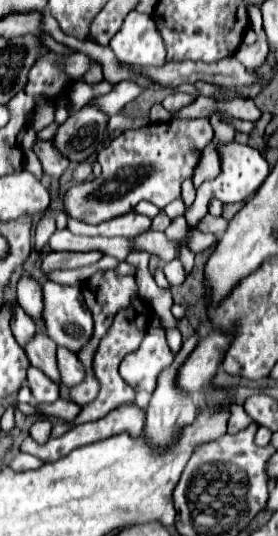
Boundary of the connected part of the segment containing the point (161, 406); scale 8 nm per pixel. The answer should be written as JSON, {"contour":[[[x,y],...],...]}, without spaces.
{"contour":[[[194,332],[192,338],[188,338],[188,340],[182,342],[182,348],[174,354],[174,362],[172,362],[166,370],[162,370],[160,376],[158,376],[156,390],[154,390],[152,400],[150,400],[150,406],[148,406],[148,410],[146,410],[146,430],[144,430],[146,438],[148,438],[150,444],[154,444],[154,446],[160,446],[160,448],[162,448],[162,446],[168,446],[170,442],[174,442],[174,440],[178,438],[178,434],[180,434],[180,428],[186,426],[186,424],[190,424],[190,422],[194,420],[194,416],[196,416],[196,406],[194,406],[194,402],[192,402],[192,396],[186,394],[184,390],[176,388],[178,370],[180,370],[180,366],[184,364],[184,360],[188,358],[188,354],[194,350],[196,344],[198,344],[198,332]]]}

